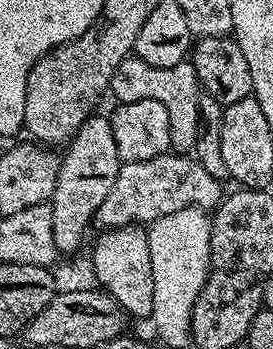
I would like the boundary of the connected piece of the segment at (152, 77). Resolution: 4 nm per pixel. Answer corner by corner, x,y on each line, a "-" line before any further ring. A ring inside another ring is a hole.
132,53
121,61
121,65
117,65
117,69
113,69
109,91
112,96
116,95
116,100
119,103
132,103
133,101
145,101
146,99
149,101
161,101
161,105
165,105
165,113
169,113
170,150
175,153
194,152
195,142
197,141
197,125
201,121
201,114
199,115
201,88
197,73
189,61
178,63
172,67
158,67
157,65
149,65
145,61
141,61

